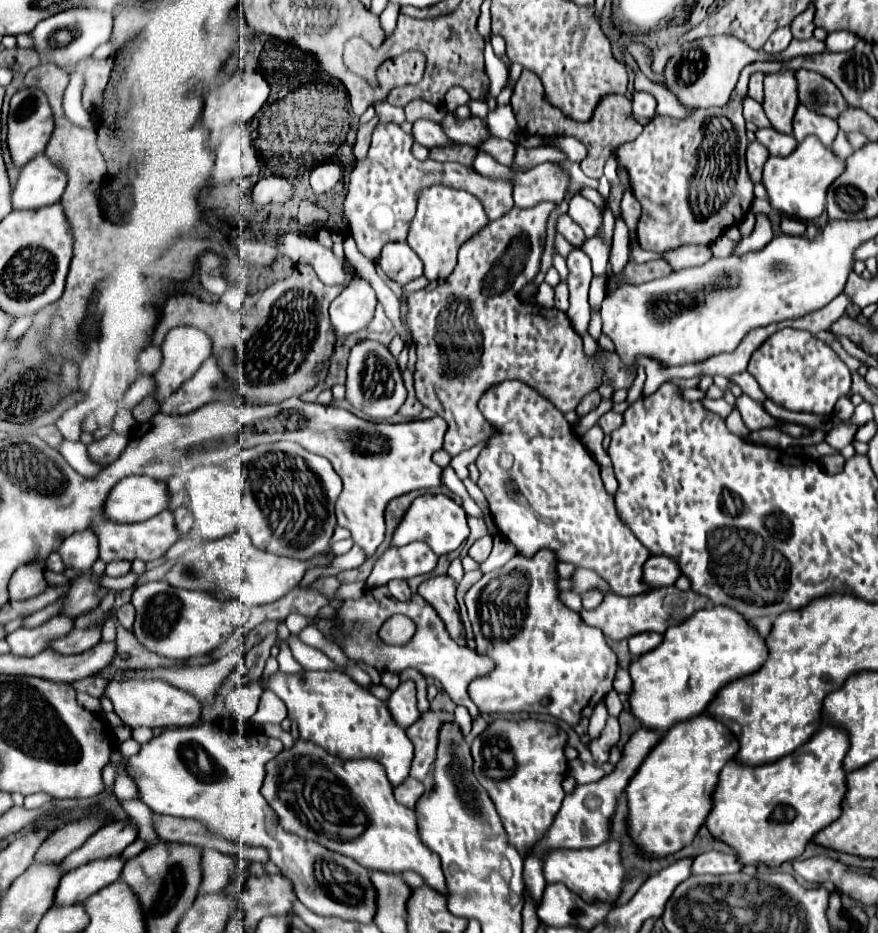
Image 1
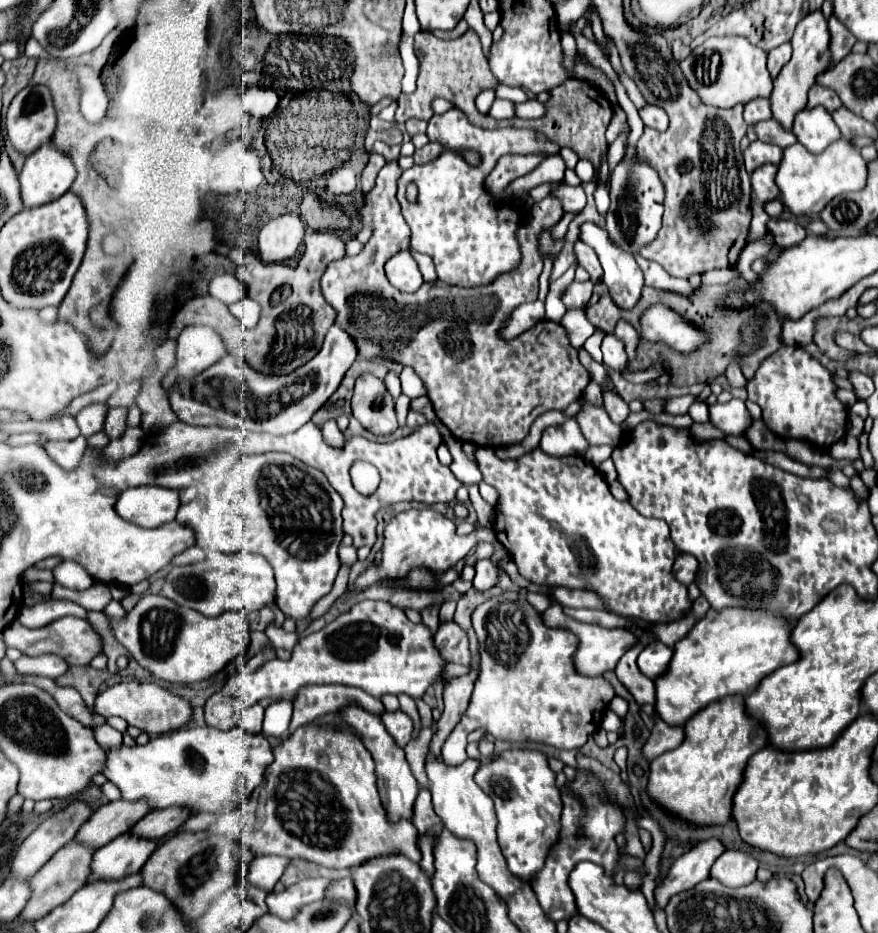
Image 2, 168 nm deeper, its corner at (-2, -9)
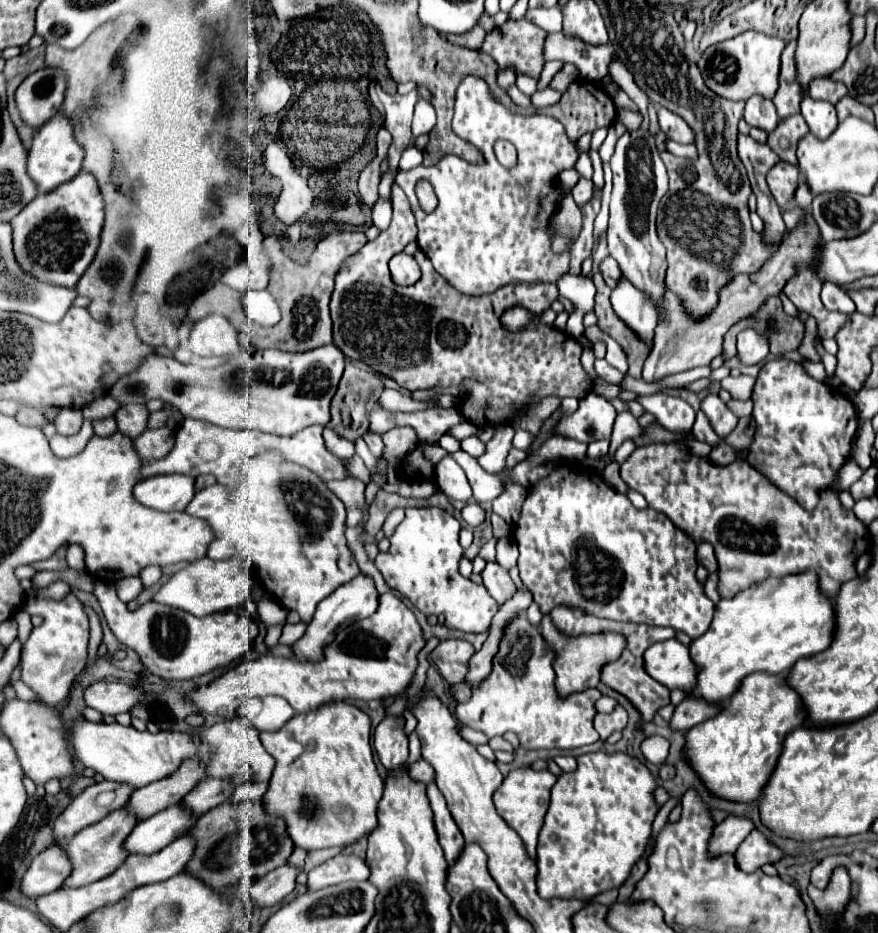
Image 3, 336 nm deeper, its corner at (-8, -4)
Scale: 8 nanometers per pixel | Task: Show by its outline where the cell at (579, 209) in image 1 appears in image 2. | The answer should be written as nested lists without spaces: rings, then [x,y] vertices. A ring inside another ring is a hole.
[[[584,222],[580,226],[580,240],[594,248],[604,268],[602,282],[610,288],[612,300],[620,308],[632,308],[642,294],[644,278],[642,270],[634,262],[632,254],[624,254],[616,242],[612,242],[604,228],[594,222]]]

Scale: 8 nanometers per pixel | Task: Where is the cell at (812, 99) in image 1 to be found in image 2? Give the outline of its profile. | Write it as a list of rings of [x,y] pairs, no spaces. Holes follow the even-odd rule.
[[[814,84],[808,92],[808,106],[806,108],[816,108],[816,106],[824,106],[828,112],[834,112],[842,106],[842,102],[832,88]]]

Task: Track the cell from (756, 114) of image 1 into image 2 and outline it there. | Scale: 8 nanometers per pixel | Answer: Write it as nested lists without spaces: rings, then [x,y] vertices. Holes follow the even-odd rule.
[[[766,120],[766,122],[756,122],[754,130],[758,134],[758,140],[776,144],[780,148],[788,148],[797,142],[796,136],[792,132],[786,132],[776,120]]]

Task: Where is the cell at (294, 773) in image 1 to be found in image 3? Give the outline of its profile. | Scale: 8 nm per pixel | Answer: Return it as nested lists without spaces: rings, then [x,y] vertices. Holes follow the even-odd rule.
[[[346,701],[324,703],[322,707],[296,713],[290,723],[278,731],[262,731],[260,741],[266,751],[276,759],[276,769],[270,779],[268,793],[264,795],[266,811],[286,819],[286,799],[288,799],[288,833],[296,847],[304,847],[306,851],[324,849],[324,847],[342,847],[354,845],[360,837],[366,837],[376,827],[376,809],[382,797],[384,783],[376,771],[372,745],[370,745],[370,717],[360,711],[356,705]]]

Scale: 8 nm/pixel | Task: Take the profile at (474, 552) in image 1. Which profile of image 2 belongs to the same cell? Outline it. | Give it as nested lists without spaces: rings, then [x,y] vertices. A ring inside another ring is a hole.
[[[478,560],[476,562],[476,576],[474,576],[474,586],[476,590],[488,590],[496,586],[498,572],[490,560]]]

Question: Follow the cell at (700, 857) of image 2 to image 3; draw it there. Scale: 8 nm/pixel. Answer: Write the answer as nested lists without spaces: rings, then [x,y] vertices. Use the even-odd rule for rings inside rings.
[[[730,815],[714,829],[714,837],[710,839],[710,853],[722,855],[722,853],[736,853],[738,845],[748,837],[748,833],[754,829],[752,819]]]

